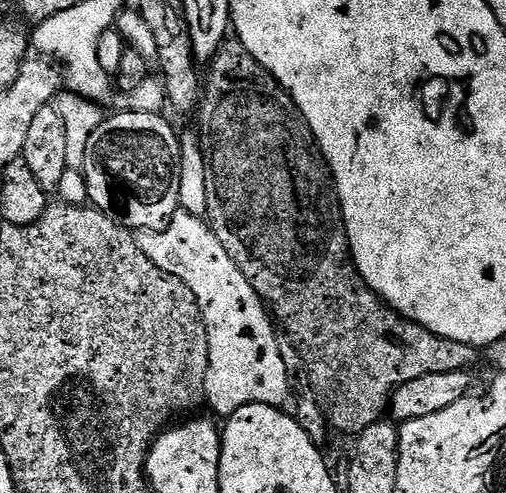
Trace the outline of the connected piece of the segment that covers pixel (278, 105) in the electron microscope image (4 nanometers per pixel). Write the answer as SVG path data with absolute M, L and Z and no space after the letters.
M238 40L223 42L211 62L207 63L206 70L208 70L208 78L206 74L206 81L202 86L202 97L198 102L199 113L204 113L199 133L202 135L202 146L206 151L210 175L206 221L218 236L222 248L226 248L226 256L230 256L230 260L234 260L234 264L238 264L242 276L246 276L246 280L252 285L254 292L266 303L267 309L270 311L271 317L278 323L279 329L283 333L284 330L288 333L287 341L301 354L301 358L306 364L306 372L309 373L313 394L325 414L329 427L335 433L337 430L338 433L349 434L349 436L360 434L366 428L370 428L370 424L379 422L385 417L386 405L389 403L395 387L410 384L410 380L419 380L421 376L438 376L438 372L468 370L470 366L468 362L474 361L477 354L473 347L462 344L458 340L446 340L442 336L422 328L418 323L411 322L409 318L404 318L397 310L391 310L356 271L356 266L352 263L352 249L348 243L348 233L344 227L344 214L340 211L340 198L336 195L336 183L332 181L328 161L324 159L320 145L312 135L312 129L308 127L308 121L300 115L300 109L296 107L291 96L276 83L267 70L261 68L258 60L254 60L254 56L250 56L248 49Z

